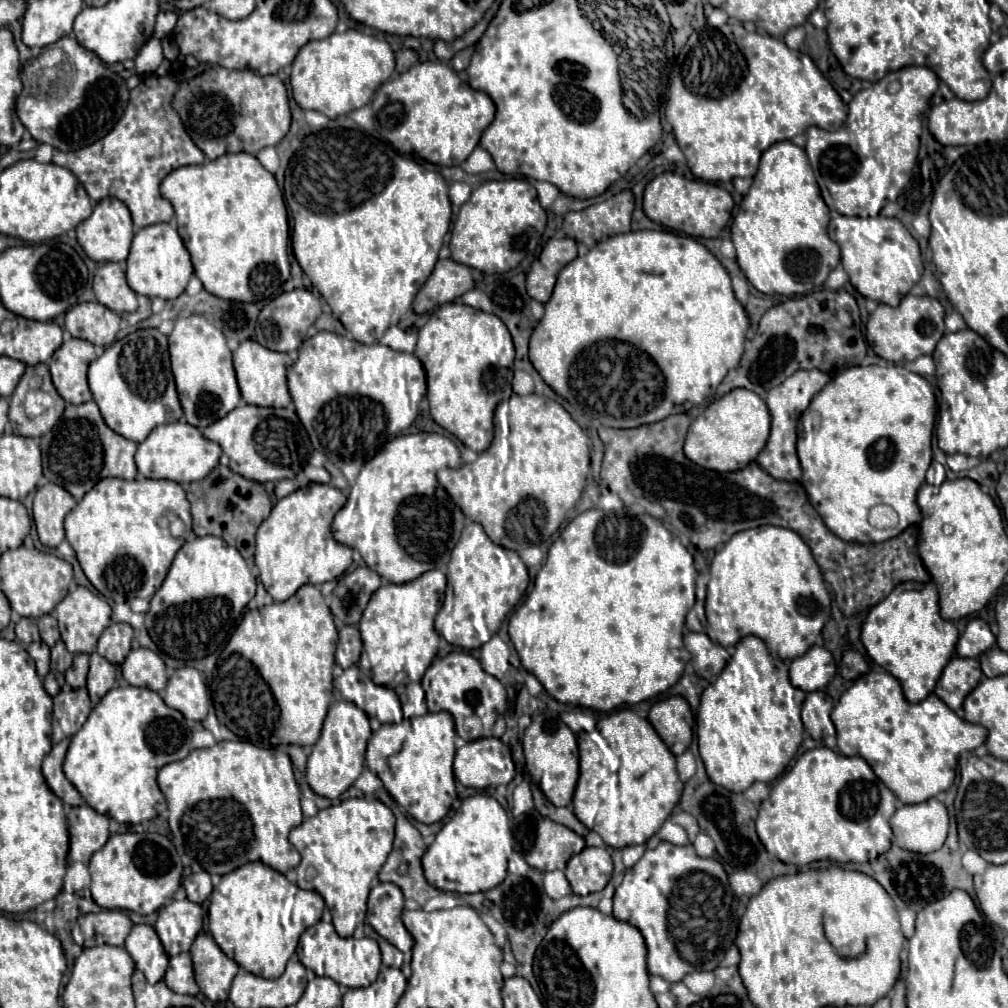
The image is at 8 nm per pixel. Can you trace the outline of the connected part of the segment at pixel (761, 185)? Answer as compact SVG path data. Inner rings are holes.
M776 142L762 154L754 182L732 220L736 260L752 286L764 294L792 296L818 290L828 278L830 270L840 264L840 248L828 238L828 222L828 206L820 196L820 188L816 184L812 168L808 166L808 156L792 142Z

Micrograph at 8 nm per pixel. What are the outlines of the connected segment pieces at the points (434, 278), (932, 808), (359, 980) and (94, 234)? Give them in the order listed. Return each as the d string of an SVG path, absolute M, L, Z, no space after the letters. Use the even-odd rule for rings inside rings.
M438 260L428 282L420 288L420 292L414 298L412 310L416 314L434 312L438 306L456 300L464 292L474 288L472 270L464 264L448 260Z
M930 798L922 804L900 806L890 826L893 843L916 854L930 854L942 848L948 834L948 812L942 802Z
M318 922L314 926L310 926L302 936L300 936L300 944L296 948L296 954L300 958L300 962L316 972L318 976L328 976L332 978L336 984L344 986L344 988L364 988L370 986L376 980L376 974L382 966L382 956L380 956L380 948L376 944L376 940L372 938L340 938L334 930L332 924L328 922Z
M104 198L94 206L94 212L90 218L80 222L76 226L76 238L86 256L98 264L104 262L122 262L128 256L132 238L134 238L134 228L132 228L132 218L130 210L120 202L118 198Z

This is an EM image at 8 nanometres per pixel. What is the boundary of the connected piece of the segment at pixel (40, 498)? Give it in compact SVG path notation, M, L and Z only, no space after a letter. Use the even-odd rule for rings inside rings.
M44 484L34 496L34 524L44 546L56 548L64 540L64 516L76 500L60 486Z

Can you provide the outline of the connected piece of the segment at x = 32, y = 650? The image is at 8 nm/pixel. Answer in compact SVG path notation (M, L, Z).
M34 642L32 646L28 646L28 654L36 662L38 676L44 678L50 672L50 648L44 642Z

